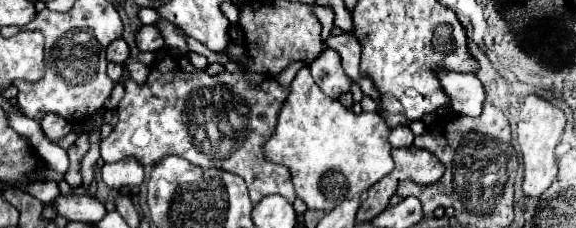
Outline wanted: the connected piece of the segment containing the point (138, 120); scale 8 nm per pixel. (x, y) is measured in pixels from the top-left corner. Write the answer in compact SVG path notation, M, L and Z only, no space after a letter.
M167 53L151 67L147 81L143 85L139 85L131 77L121 77L119 83L125 87L125 95L117 107L119 121L115 129L109 133L107 139L101 141L101 157L105 163L133 157L141 165L155 165L165 155L177 155L197 167L203 169L221 167L225 171L243 177L249 187L249 195L253 203L273 193L283 195L289 203L295 201L289 169L285 165L269 163L267 159L263 159L263 143L267 141L267 135L273 135L277 125L277 115L289 95L289 87L277 83L275 77L251 73L251 71L235 71L235 73L225 71L225 73L209 75L207 71L197 71L191 65L189 57L183 55L177 57Z

